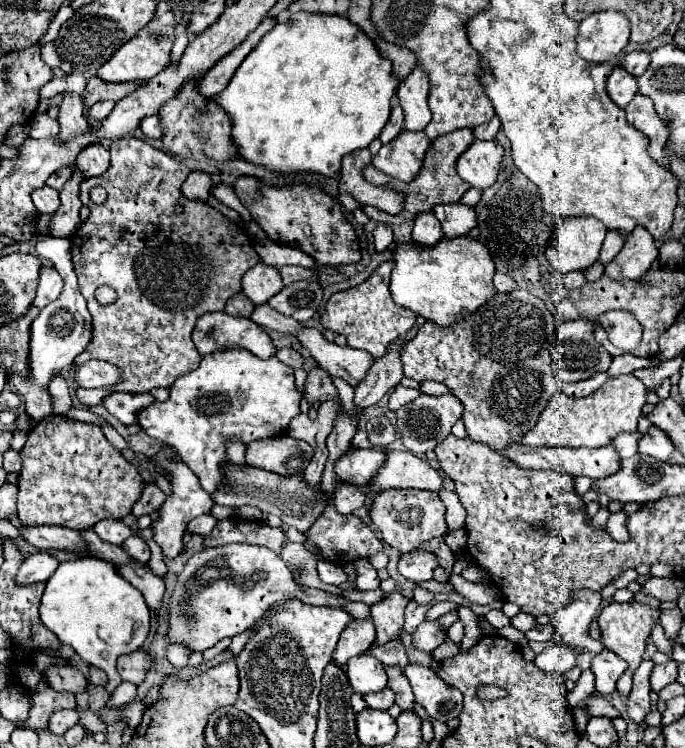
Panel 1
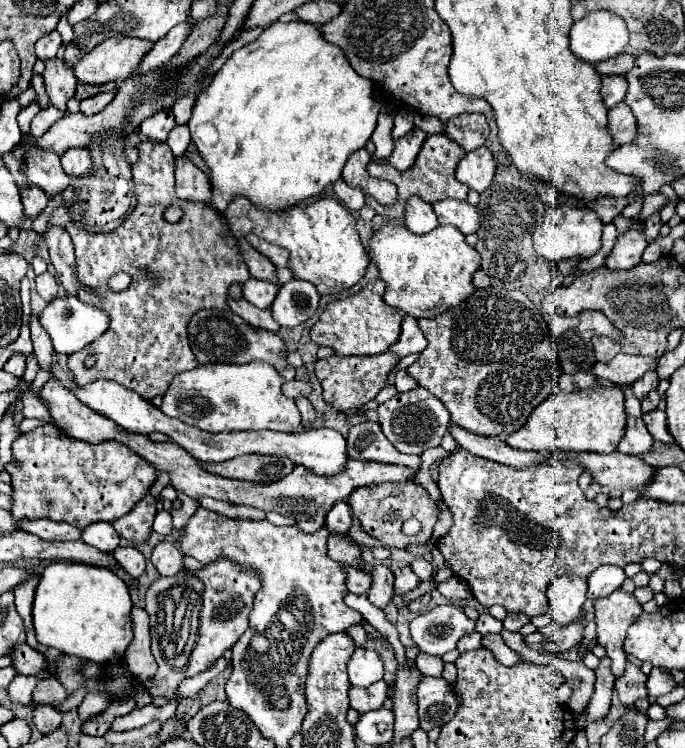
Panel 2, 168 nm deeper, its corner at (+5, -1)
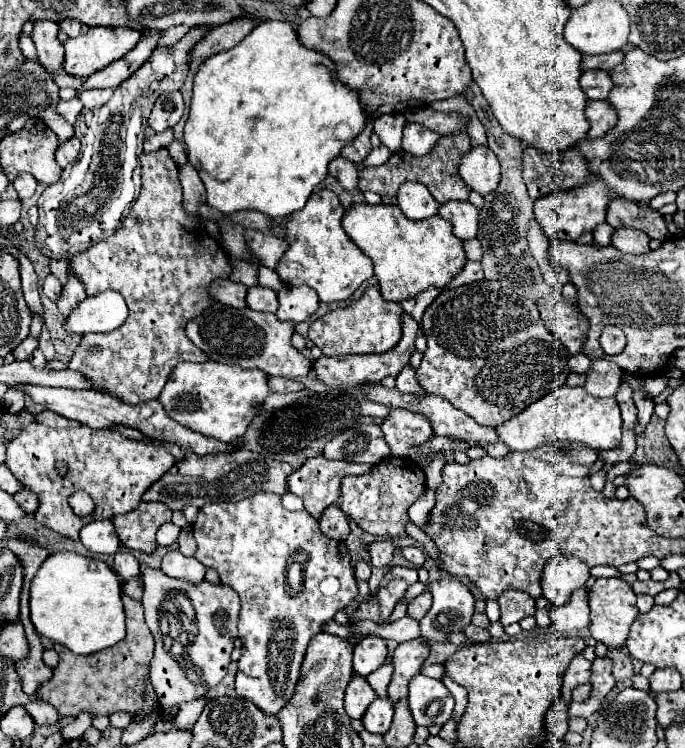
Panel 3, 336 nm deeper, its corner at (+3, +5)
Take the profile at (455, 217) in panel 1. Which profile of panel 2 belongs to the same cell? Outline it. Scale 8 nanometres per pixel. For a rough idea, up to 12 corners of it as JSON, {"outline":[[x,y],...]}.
{"outline":[[466,200],[434,204],[440,224],[456,226],[464,236],[478,230],[480,220]]}

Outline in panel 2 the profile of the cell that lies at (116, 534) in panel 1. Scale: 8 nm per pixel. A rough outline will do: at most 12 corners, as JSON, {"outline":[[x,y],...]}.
{"outline":[[108,522],[82,530],[82,542],[112,554],[120,536]]}

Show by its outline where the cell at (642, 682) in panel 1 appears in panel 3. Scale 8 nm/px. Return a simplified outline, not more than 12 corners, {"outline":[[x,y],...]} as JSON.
{"outline":[[610,650],[614,678],[632,680],[636,676],[632,658],[622,650]]}

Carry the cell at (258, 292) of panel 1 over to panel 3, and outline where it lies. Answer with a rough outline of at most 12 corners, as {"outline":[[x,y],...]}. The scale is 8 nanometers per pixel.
{"outline":[[264,286],[248,288],[248,308],[276,312],[276,292]]}

